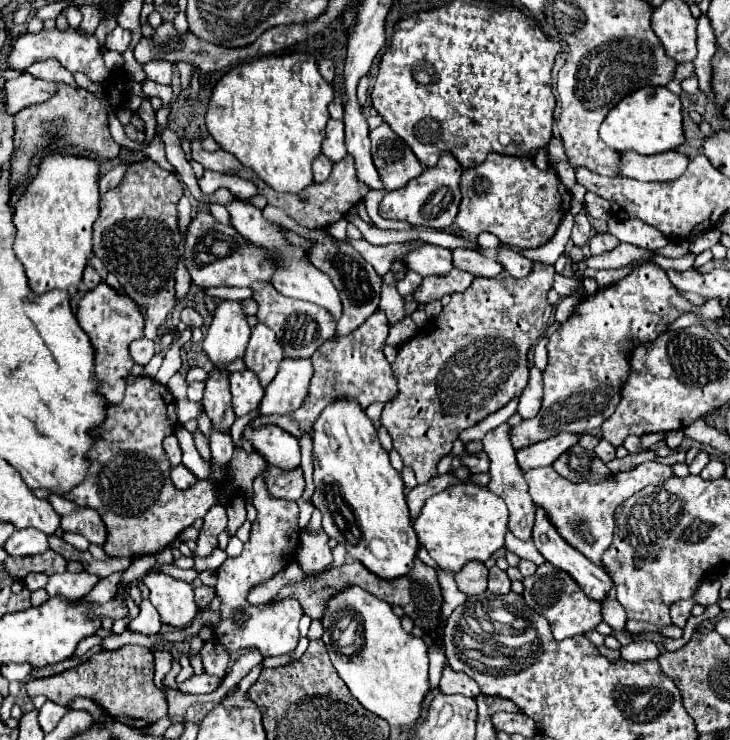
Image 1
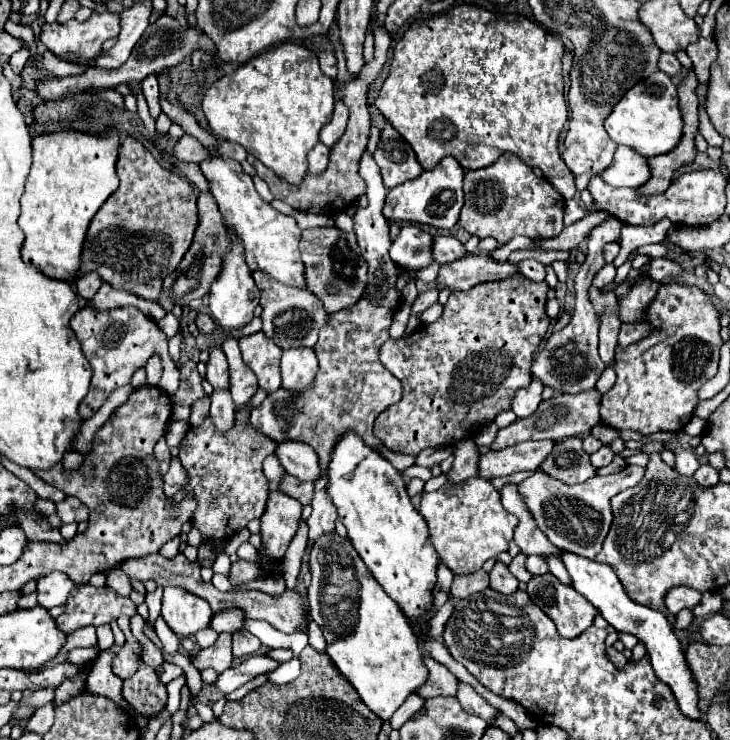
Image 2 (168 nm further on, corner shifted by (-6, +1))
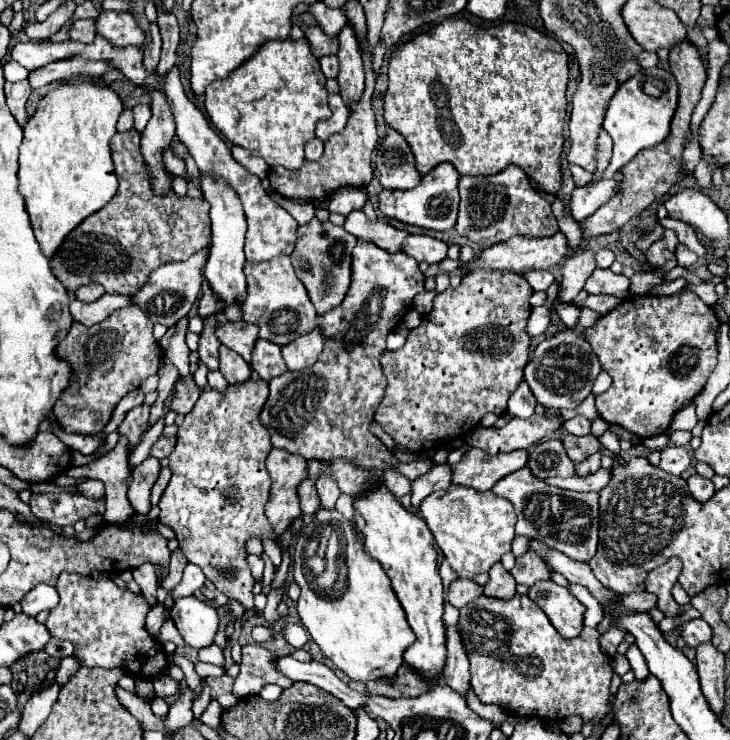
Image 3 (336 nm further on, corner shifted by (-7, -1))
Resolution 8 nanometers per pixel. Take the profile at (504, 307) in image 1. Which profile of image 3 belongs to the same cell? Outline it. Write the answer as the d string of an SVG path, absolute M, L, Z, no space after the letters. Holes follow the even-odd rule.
M481 269L465 275L457 289L449 287L443 293L439 293L433 301L431 313L427 313L423 317L419 327L411 329L411 333L407 337L407 343L397 351L385 351L381 355L381 367L383 367L383 373L387 377L387 383L389 383L387 393L385 393L385 401L379 405L379 409L375 413L375 421L381 425L381 429L387 435L391 435L395 443L412 451L417 451L422 446L421 443L429 443L429 451L435 451L435 449L445 447L447 441L467 435L471 429L475 429L479 425L483 415L487 415L487 413L503 415L507 411L507 399L519 387L519 383L523 381L523 369L527 365L527 355L529 355L529 347L531 347L531 337L527 335L527 321L529 321L529 315L531 315L531 309L533 309L531 303L529 303L531 295L533 295L533 287L527 283L525 277L513 275L513 273L489 273L489 271L481 271Z

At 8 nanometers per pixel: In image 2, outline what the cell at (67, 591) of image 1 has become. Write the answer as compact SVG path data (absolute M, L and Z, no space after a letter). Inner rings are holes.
M60 571L48 573L38 579L36 583L36 595L38 595L38 605L44 609L64 605L68 593L74 589L74 583Z

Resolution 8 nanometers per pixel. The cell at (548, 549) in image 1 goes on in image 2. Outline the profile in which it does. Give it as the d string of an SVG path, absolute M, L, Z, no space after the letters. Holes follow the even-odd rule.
M566 551L562 555L562 561L564 561L564 565L566 565L566 569L574 581L572 587L580 595L584 595L616 631L634 635L646 647L646 655L650 657L650 663L652 663L656 677L672 689L672 693L678 701L678 709L684 713L684 717L688 717L692 721L702 721L702 713L698 709L698 683L696 683L696 679L694 679L694 675L686 663L686 657L682 653L682 645L680 645L678 637L674 635L672 625L668 623L666 615L660 611L654 611L650 607L634 603L626 595L622 583L616 577L616 573L612 571L612 567L608 567L604 563L596 563L596 561L586 559L586 557L570 555Z

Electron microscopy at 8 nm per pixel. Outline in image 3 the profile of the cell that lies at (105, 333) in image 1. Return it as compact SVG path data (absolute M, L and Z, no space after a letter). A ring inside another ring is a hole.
M137 305L119 309L91 327L73 323L67 337L57 345L57 353L71 361L73 385L57 401L55 417L67 433L81 435L99 433L121 397L135 391L149 375L157 375L163 361L163 349L153 337L153 323Z

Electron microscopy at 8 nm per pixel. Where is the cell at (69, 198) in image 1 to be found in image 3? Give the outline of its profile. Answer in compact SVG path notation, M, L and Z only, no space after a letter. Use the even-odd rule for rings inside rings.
M69 79L61 81L53 91L49 91L41 99L35 115L27 121L23 129L25 137L19 149L19 193L25 199L31 227L47 259L53 259L61 243L83 219L105 207L117 193L119 183L111 157L111 139L117 133L115 125L121 111L123 103L113 89L83 79Z

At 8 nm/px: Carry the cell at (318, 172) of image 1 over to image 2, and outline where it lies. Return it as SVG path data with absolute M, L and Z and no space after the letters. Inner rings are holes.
M316 143L316 147L312 147L312 151L308 153L308 171L310 173L322 173L328 165L328 153L330 149L324 143Z

